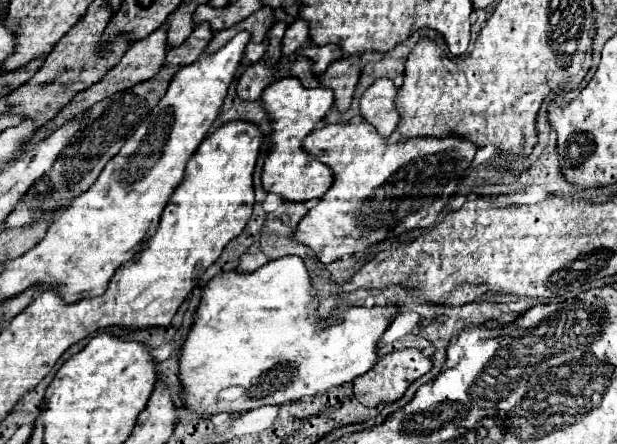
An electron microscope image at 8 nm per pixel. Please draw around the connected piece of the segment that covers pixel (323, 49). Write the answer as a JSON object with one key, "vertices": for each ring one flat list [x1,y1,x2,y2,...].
{"vertices":[[304,44,304,46,298,50,298,54,308,56,308,58,312,58,312,60,314,60,314,68,312,68,312,70,314,70,314,74,322,74,322,72,330,66,330,62,340,60,340,58,344,56,342,48,340,48,340,46,336,46,336,44,326,44,326,46]]}

